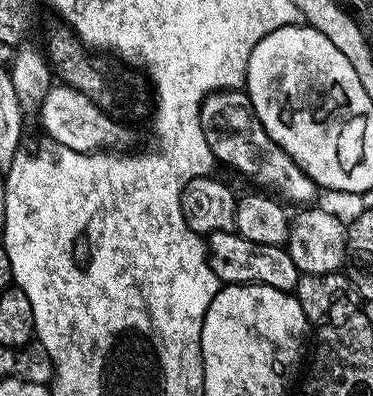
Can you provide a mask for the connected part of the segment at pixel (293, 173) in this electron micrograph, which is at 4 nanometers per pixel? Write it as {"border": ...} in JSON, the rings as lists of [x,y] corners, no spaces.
{"border":[[[218,89],[205,96],[201,103],[201,125],[207,145],[218,164],[226,163],[231,170],[246,175],[251,182],[262,183],[265,186],[262,188],[278,196],[285,195],[286,204],[309,205],[316,200],[313,198],[319,194],[317,184],[307,177],[307,173],[303,173],[303,169],[299,169],[299,165],[295,165],[291,156],[275,145],[275,141],[271,141],[267,129],[263,129],[253,112],[249,96],[244,90]]]}

